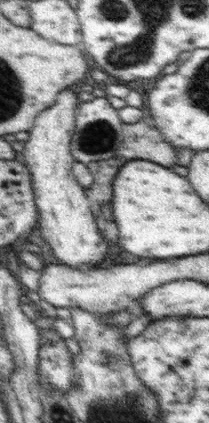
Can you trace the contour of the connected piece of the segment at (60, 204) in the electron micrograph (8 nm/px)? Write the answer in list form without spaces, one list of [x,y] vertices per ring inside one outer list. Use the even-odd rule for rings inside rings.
[[[71,88],[63,89],[56,101],[36,116],[34,127],[29,131],[29,139],[21,152],[35,193],[40,240],[48,243],[58,263],[82,271],[88,267],[102,267],[102,262],[109,256],[109,249],[90,210],[85,189],[74,177],[75,159],[71,152],[71,139],[78,107],[76,94]]]

